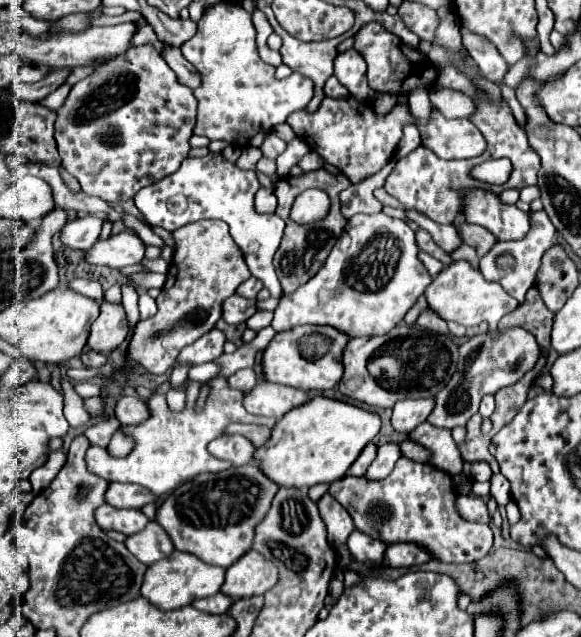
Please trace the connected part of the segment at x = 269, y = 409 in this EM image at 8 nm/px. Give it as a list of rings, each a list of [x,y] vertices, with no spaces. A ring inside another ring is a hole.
[[[257,383],[249,393],[245,393],[243,407],[251,415],[265,415],[281,419],[295,407],[301,407],[309,401],[307,393],[293,387],[279,387],[273,383]]]

